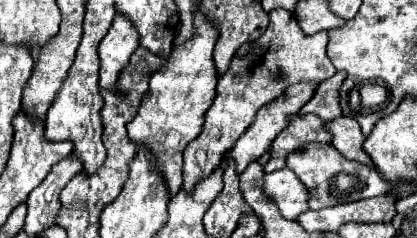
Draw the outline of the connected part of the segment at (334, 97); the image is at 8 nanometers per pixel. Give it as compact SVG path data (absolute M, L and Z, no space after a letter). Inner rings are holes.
M336 72L336 76L332 76L330 80L324 80L316 88L312 100L308 100L300 108L300 114L316 114L322 120L334 120L336 116L340 116L342 110L338 104L338 90L340 90L344 78L346 78L344 72Z

